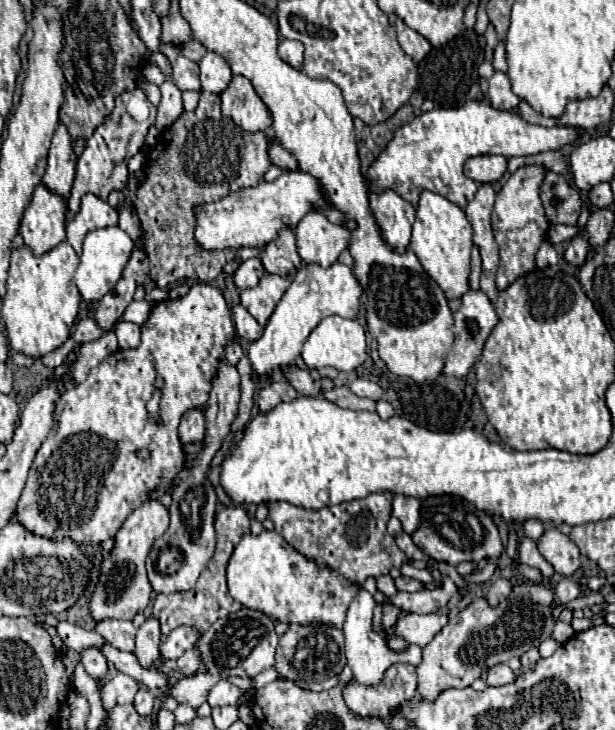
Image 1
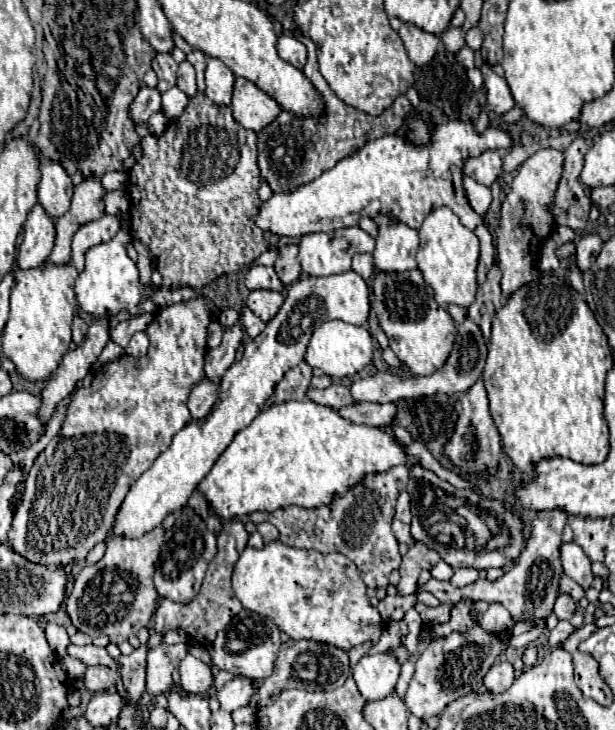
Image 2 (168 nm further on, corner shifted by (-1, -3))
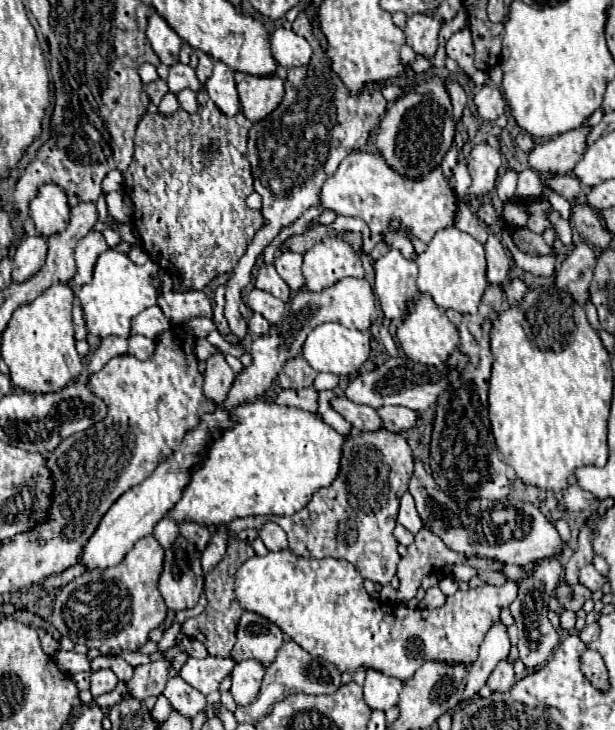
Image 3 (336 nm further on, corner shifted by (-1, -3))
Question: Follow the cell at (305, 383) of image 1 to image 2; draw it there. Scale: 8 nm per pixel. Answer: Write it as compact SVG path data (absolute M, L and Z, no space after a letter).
M330 385L328 389L320 389L320 391L308 389L308 397L310 397L314 403L332 407L334 411L338 411L338 409L342 409L342 407L346 407L346 405L354 405L354 403L356 403L356 401L352 399L352 395L350 395L350 389L344 387L344 385Z

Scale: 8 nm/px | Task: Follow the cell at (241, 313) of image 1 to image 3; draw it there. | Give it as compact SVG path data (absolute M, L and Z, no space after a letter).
M254 313L254 315L248 319L248 331L250 331L252 335L256 335L256 337L266 335L266 333L270 331L270 323L268 323L262 315Z

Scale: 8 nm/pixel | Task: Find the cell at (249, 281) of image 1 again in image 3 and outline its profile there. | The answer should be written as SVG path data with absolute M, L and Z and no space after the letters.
M260 265L258 273L256 273L256 281L254 285L262 291L272 293L274 297L282 299L282 301L290 301L290 287L284 283L284 279L276 273L274 265Z

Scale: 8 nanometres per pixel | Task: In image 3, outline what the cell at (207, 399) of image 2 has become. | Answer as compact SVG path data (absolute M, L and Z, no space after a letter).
M222 353L212 355L206 361L206 373L204 373L204 385L202 385L206 399L212 403L224 401L232 381L234 381L234 371L224 361L224 355Z

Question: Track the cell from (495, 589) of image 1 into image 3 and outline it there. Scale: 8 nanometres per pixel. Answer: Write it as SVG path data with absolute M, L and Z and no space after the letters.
M502 621L492 623L492 627L488 629L488 635L484 637L484 641L480 645L478 659L470 667L470 675L468 675L468 685L466 685L466 691L464 691L464 699L470 699L472 695L476 695L480 691L480 687L486 685L486 679L490 677L490 673L494 671L494 667L502 659L508 659L510 647L512 645L510 645L510 637L508 637L506 625Z

